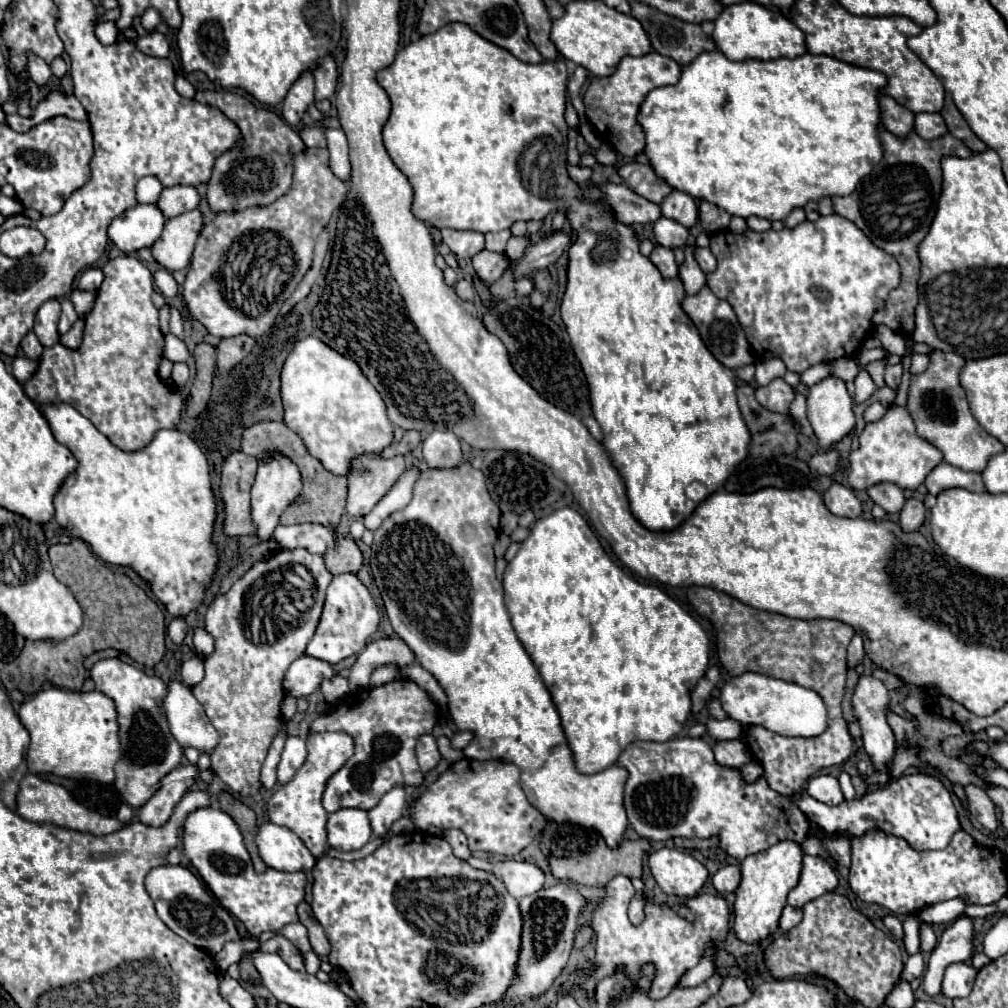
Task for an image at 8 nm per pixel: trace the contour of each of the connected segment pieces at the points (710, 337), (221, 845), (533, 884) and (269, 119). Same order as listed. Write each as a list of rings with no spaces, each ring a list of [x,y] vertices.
[[[705,285],[697,295],[691,295],[691,297],[685,297],[683,301],[683,311],[691,317],[691,321],[695,323],[703,343],[707,345],[707,349],[715,355],[717,361],[721,361],[725,367],[729,369],[737,369],[737,367],[745,367],[745,365],[751,365],[755,363],[755,357],[753,357],[753,351],[751,351],[751,345],[747,343],[745,335],[743,335],[743,329],[737,321],[737,315],[733,311],[733,307],[723,301],[723,299],[717,299],[713,295],[713,291]]]
[[[203,807],[189,813],[183,823],[183,853],[217,901],[233,913],[251,935],[261,935],[265,931],[277,933],[283,925],[299,921],[297,905],[305,899],[305,873],[285,873],[271,868],[261,874],[255,873],[241,831],[225,811]]]
[[[499,861],[493,865],[493,875],[503,881],[507,891],[515,897],[533,895],[543,887],[543,871],[525,861]]]
[[[197,91],[199,103],[221,109],[243,133],[243,143],[237,149],[223,153],[213,167],[213,175],[207,185],[207,201],[213,211],[235,211],[235,207],[253,207],[273,203],[279,195],[285,195],[291,187],[291,163],[293,155],[305,149],[301,137],[273,111],[257,107],[253,101],[225,91]]]

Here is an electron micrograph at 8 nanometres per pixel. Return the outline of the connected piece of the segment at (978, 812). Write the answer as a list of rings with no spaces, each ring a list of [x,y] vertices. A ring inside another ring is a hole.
[[[969,783],[969,785],[965,785],[965,797],[967,797],[967,805],[969,805],[971,815],[975,815],[977,821],[979,821],[985,829],[995,831],[995,829],[999,827],[997,809],[995,809],[995,805],[991,803],[991,799],[987,797],[987,793],[985,793],[981,787]]]

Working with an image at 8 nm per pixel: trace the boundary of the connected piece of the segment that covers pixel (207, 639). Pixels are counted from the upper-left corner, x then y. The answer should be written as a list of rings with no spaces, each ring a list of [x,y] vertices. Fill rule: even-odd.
[[[195,629],[195,635],[193,635],[193,645],[195,645],[195,651],[201,659],[209,657],[213,653],[213,637],[205,631],[205,629]]]

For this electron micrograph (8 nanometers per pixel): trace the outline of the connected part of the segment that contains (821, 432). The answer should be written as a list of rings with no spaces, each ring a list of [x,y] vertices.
[[[827,377],[809,389],[807,419],[823,449],[831,449],[853,431],[853,401],[841,379]]]

